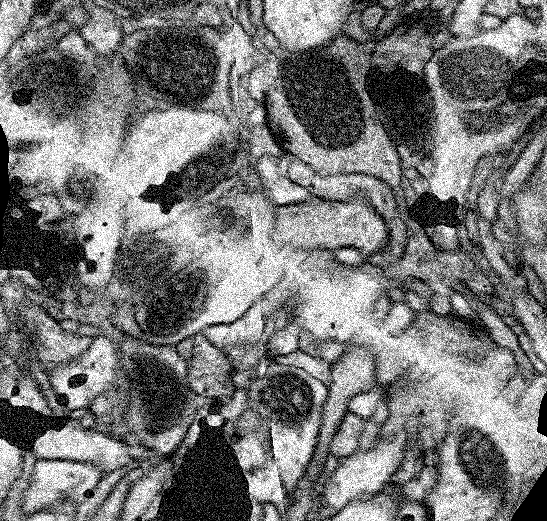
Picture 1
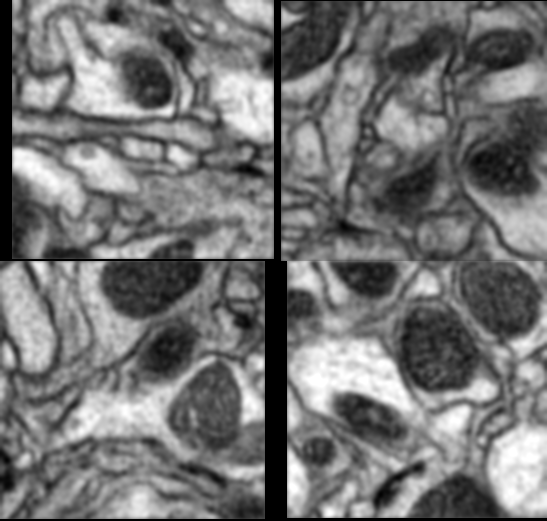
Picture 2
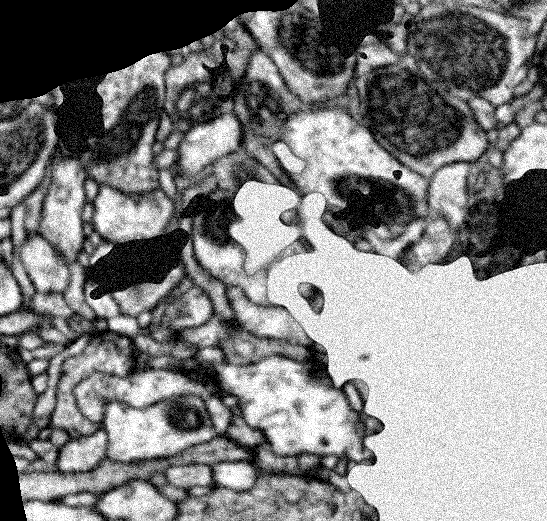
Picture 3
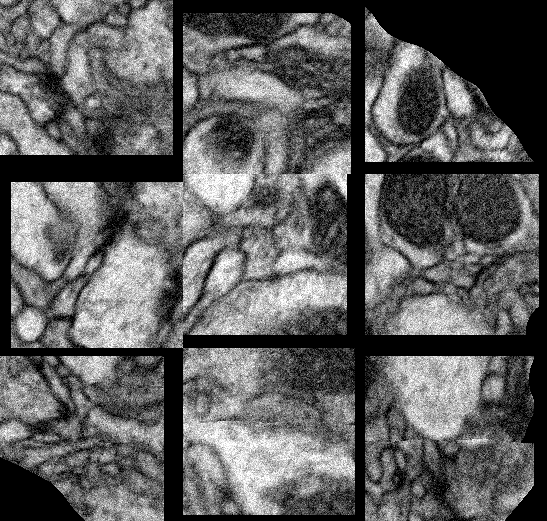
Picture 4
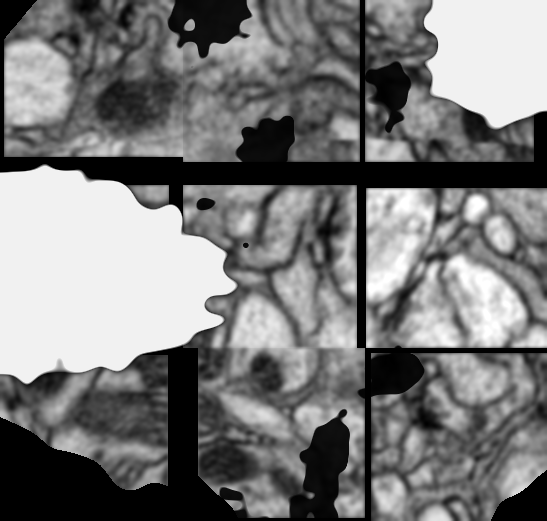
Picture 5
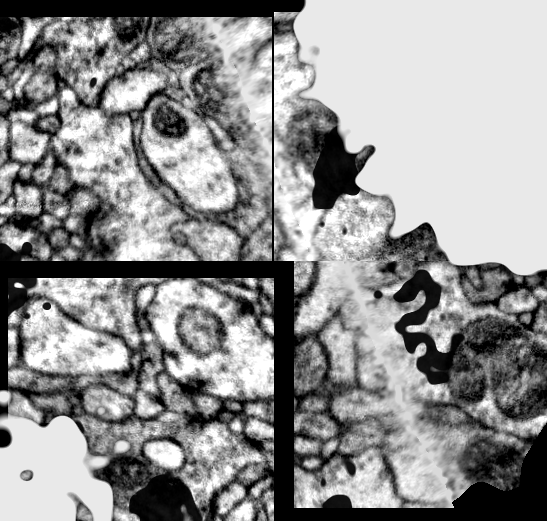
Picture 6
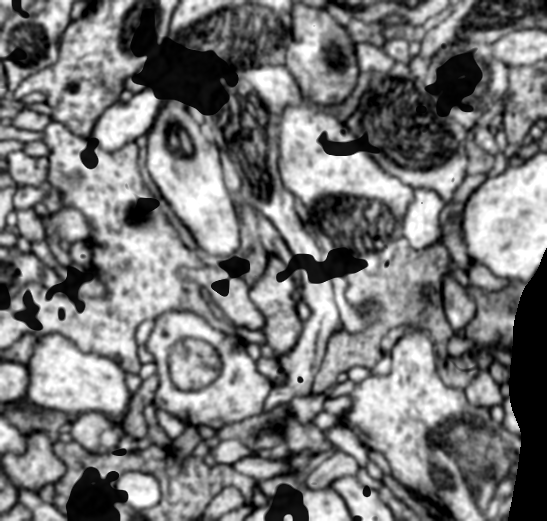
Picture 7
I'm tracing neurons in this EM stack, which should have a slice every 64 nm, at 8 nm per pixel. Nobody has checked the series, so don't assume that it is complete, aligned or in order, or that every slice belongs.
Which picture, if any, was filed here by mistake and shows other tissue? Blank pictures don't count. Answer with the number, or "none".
none

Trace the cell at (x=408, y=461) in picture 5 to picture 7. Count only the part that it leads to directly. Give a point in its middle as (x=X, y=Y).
(x=30, y=226)

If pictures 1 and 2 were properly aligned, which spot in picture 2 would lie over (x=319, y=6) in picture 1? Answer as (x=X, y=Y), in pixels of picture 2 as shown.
(x=536, y=497)

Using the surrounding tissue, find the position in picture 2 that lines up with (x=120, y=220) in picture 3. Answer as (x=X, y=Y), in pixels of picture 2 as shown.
(x=399, y=133)

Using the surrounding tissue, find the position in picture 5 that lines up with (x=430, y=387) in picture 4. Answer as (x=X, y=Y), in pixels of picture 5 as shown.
(x=39, y=79)

